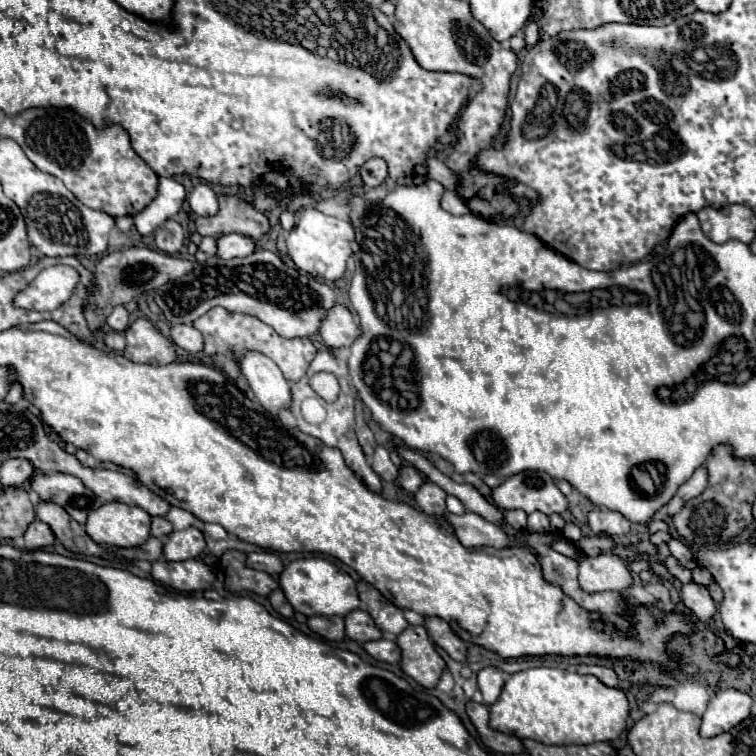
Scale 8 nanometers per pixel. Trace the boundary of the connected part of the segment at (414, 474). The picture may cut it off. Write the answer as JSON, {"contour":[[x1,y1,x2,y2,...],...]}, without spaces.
{"contour":[[402,464,398,482,400,482,400,486,402,486,404,490,408,490,408,492,416,492,416,490,422,486,424,476,422,476,414,466,410,466,410,464]]}

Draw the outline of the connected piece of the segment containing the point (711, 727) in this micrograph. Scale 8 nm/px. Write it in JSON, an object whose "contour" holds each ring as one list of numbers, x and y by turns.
{"contour":[[728,688,716,692,702,716,700,734,704,738,710,738,728,732,730,728,734,728,736,724,750,716,750,704,752,698,740,690]]}

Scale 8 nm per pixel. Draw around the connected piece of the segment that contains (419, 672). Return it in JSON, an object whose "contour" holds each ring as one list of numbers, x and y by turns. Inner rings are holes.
{"contour":[[408,626,398,634,396,644,402,650,402,670,424,688,434,688,444,670,444,660,430,642,422,626]]}

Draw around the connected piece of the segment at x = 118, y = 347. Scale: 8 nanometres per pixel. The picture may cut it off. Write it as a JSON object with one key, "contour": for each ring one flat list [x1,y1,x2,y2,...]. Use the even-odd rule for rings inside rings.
{"contour":[[112,330,112,332,106,332,104,340,106,340,108,348,110,348,110,350,116,350,116,352,122,352,124,346,126,346,126,338,124,338,122,332,114,332,114,330]]}

